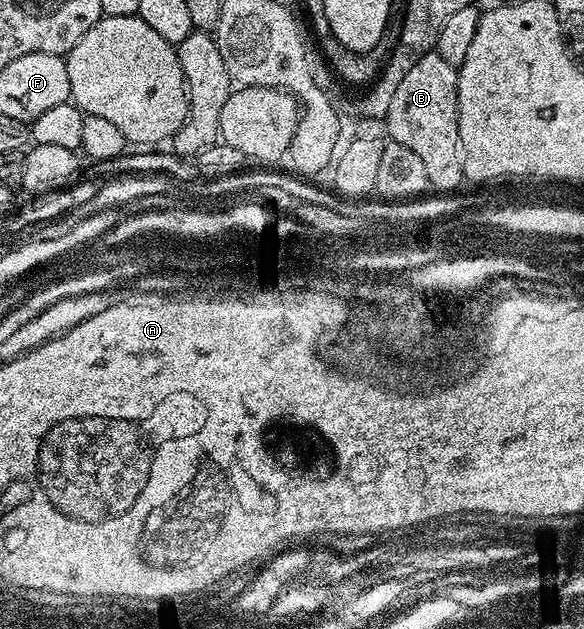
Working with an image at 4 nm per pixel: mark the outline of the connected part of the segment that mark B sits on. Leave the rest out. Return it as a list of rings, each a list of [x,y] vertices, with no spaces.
[[[438,53],[422,56],[422,60],[418,60],[418,64],[414,64],[410,73],[399,82],[388,112],[387,137],[398,144],[406,144],[406,148],[412,149],[420,157],[422,165],[426,167],[429,187],[436,192],[456,192],[466,182],[462,140],[458,132],[457,73],[457,67],[446,64],[446,60],[442,60]]]

